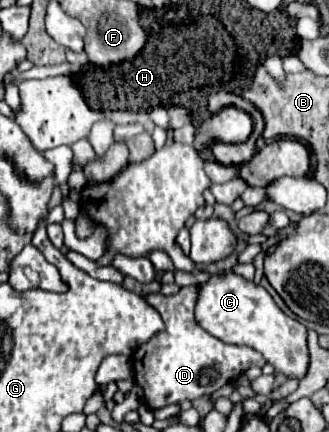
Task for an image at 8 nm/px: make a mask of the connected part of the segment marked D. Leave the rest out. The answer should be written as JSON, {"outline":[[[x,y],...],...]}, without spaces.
{"outline":[[[181,287],[181,291],[171,297],[159,293],[147,295],[145,299],[159,311],[159,315],[165,321],[165,331],[155,333],[131,355],[135,383],[143,389],[143,403],[149,409],[161,409],[187,399],[193,401],[235,381],[239,373],[247,371],[249,367],[263,367],[267,363],[263,355],[259,355],[251,347],[223,343],[195,323],[195,287]]]}

